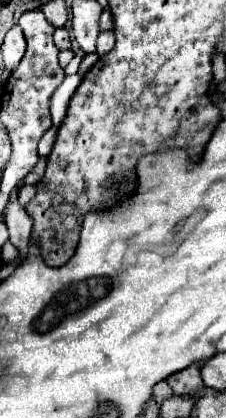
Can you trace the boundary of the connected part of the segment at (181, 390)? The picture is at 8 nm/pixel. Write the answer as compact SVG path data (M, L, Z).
M190 365L188 369L182 369L180 373L172 373L166 381L176 395L200 397L202 391L204 391L204 383L202 383L198 365Z

